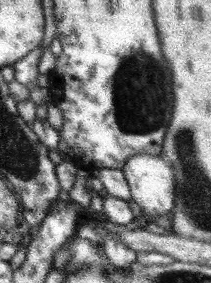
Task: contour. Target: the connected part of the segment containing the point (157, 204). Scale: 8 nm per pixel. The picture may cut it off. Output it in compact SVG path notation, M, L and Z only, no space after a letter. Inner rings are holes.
M137 153L122 166L124 178L129 186L132 201L143 208L142 216L155 218L170 214L177 202L177 175L174 166L162 158L161 154Z

